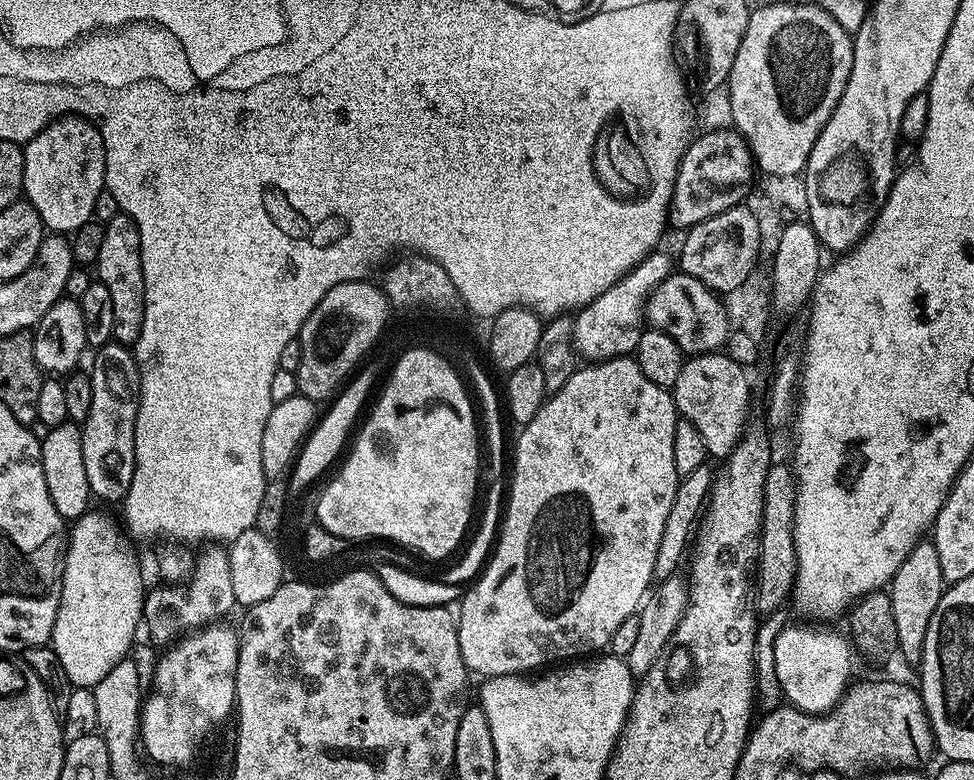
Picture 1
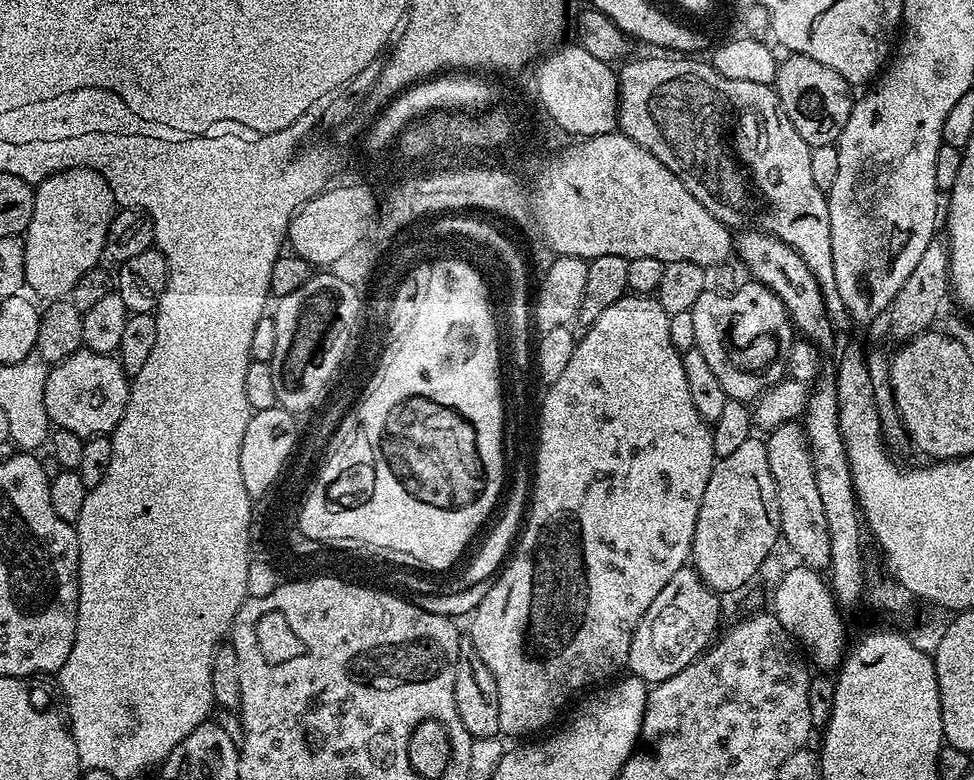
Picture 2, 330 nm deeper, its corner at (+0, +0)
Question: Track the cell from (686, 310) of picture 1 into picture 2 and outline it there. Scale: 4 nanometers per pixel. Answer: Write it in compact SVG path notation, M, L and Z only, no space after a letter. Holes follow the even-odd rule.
M747 283L733 292L705 290L694 302L691 313L695 348L722 382L722 390L730 400L752 402L785 379L794 329L786 306L765 284Z

